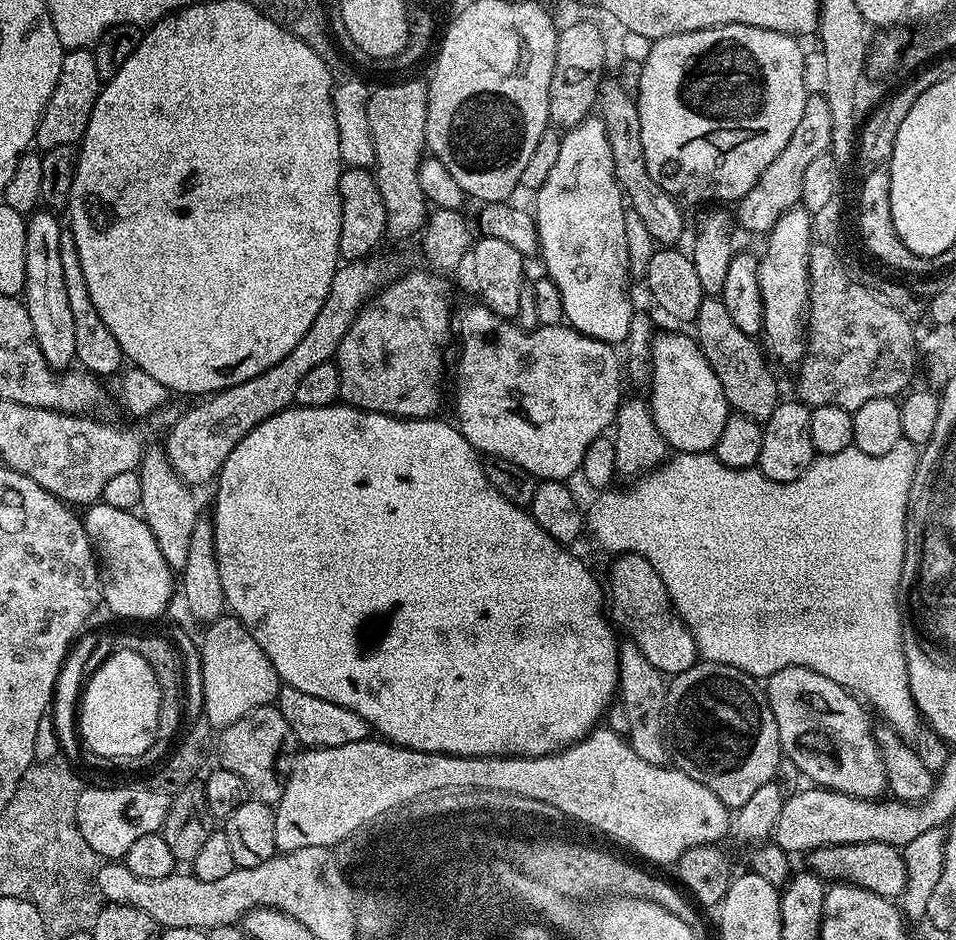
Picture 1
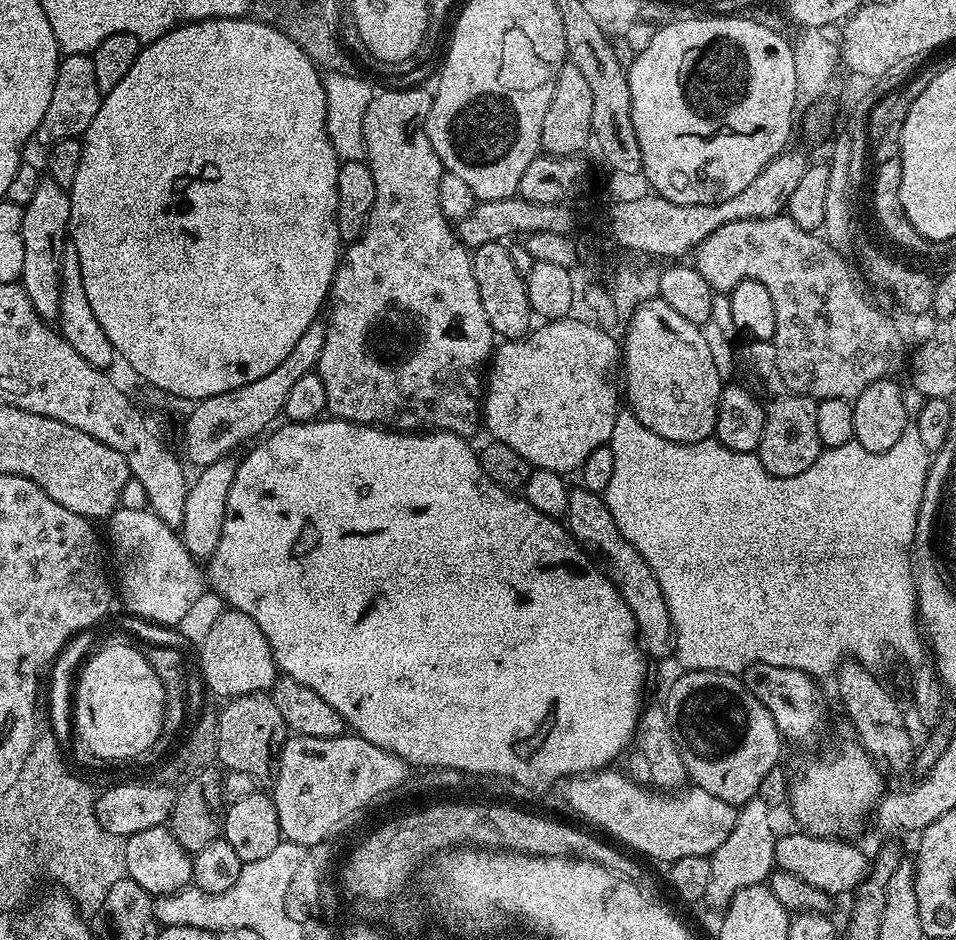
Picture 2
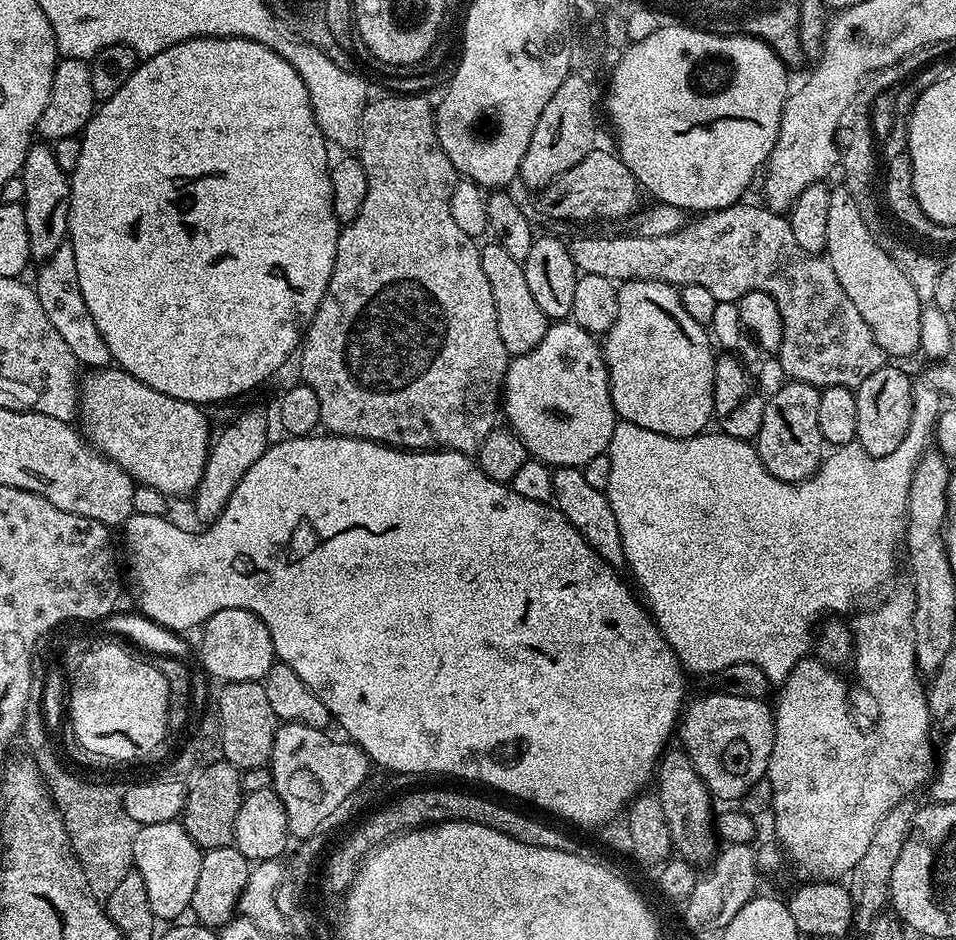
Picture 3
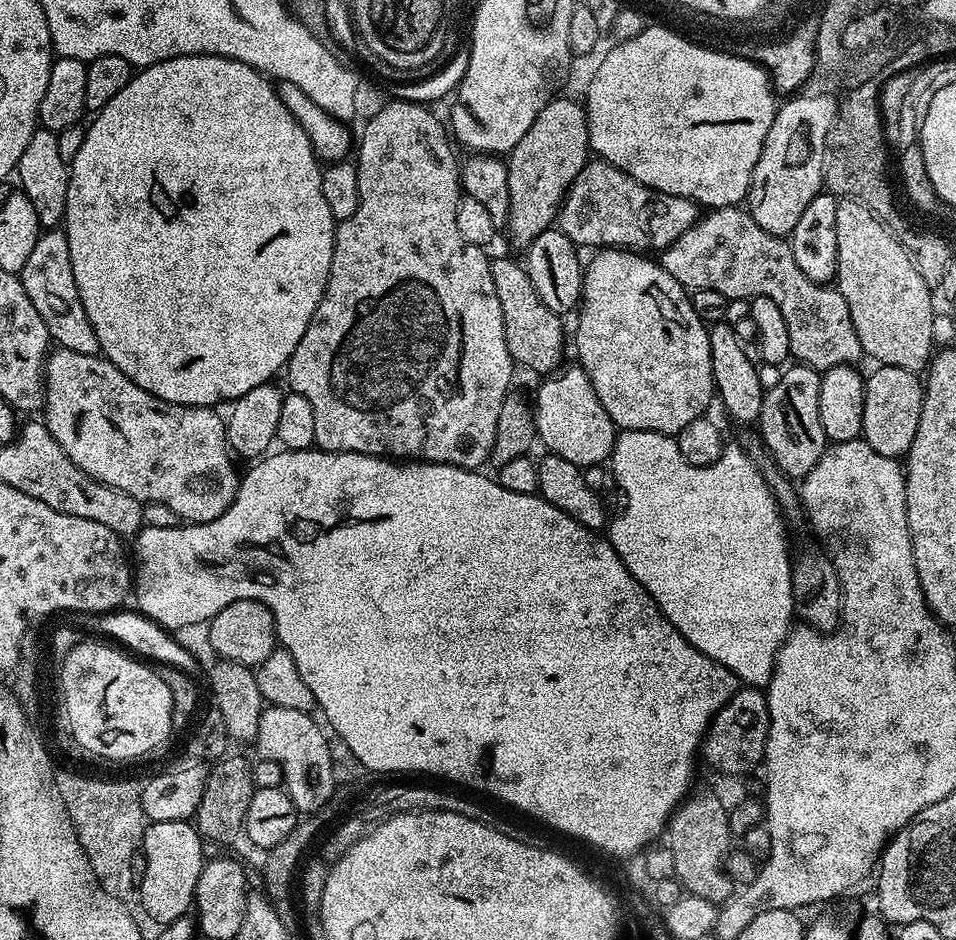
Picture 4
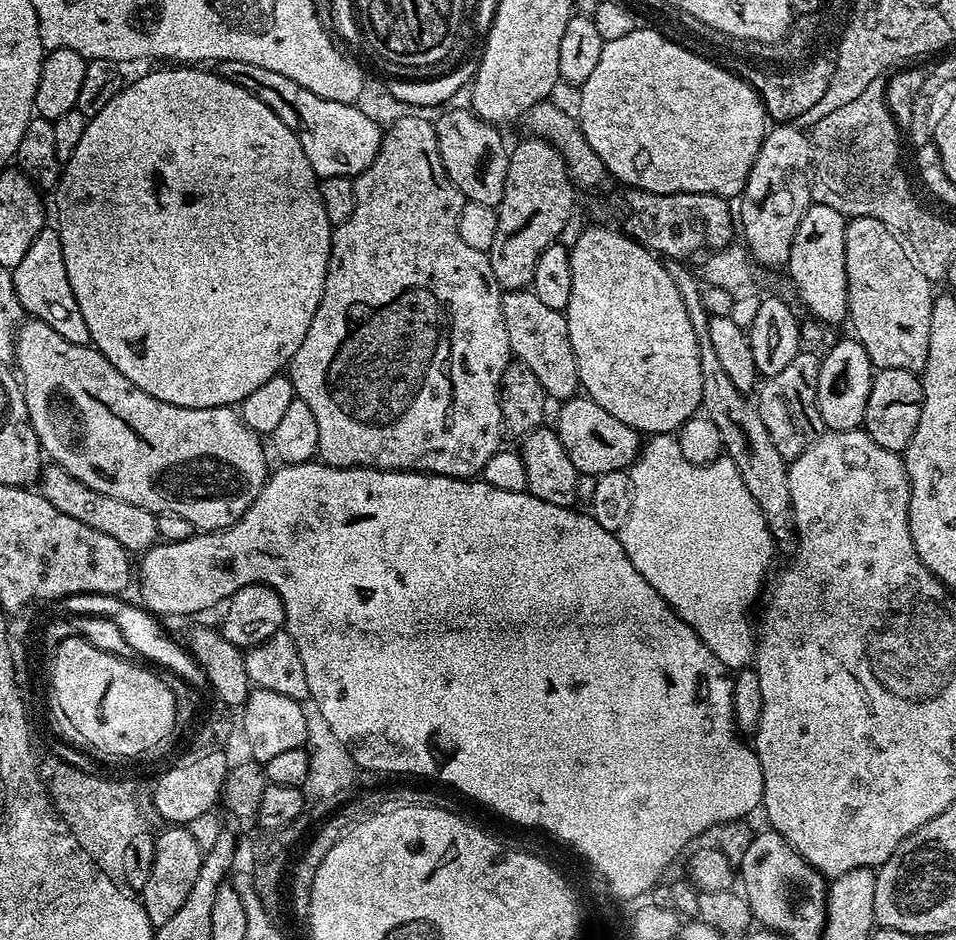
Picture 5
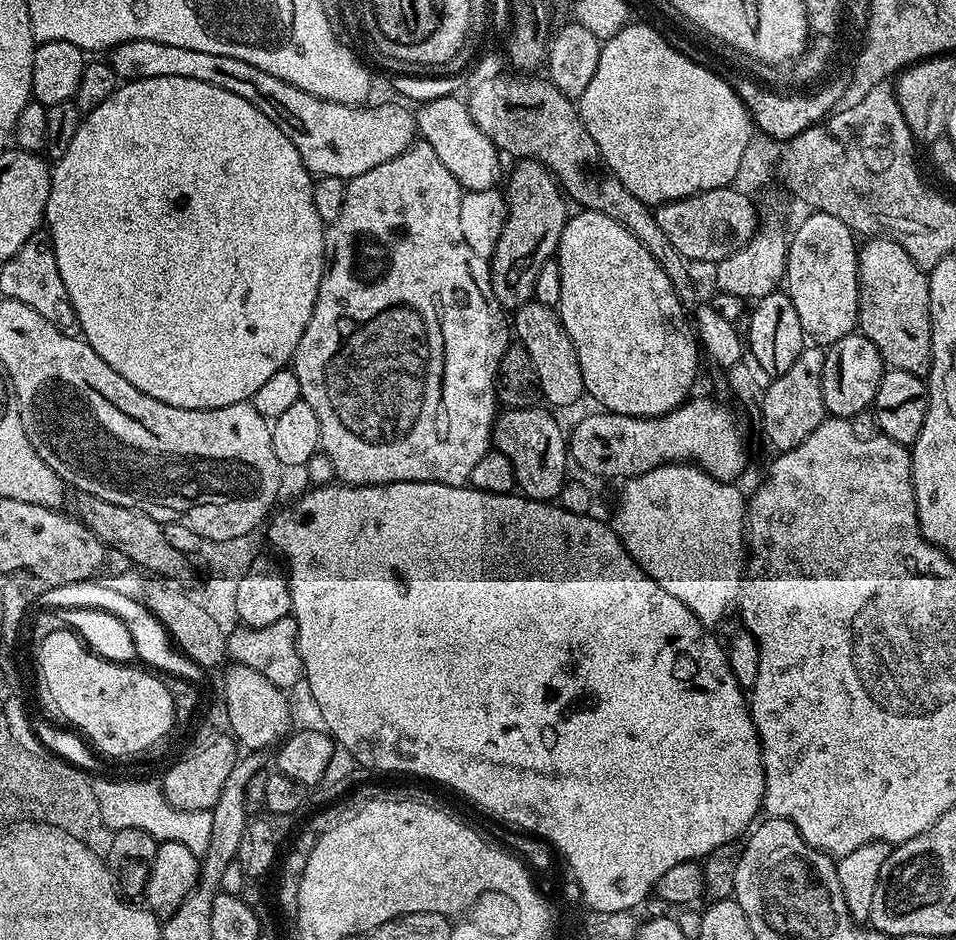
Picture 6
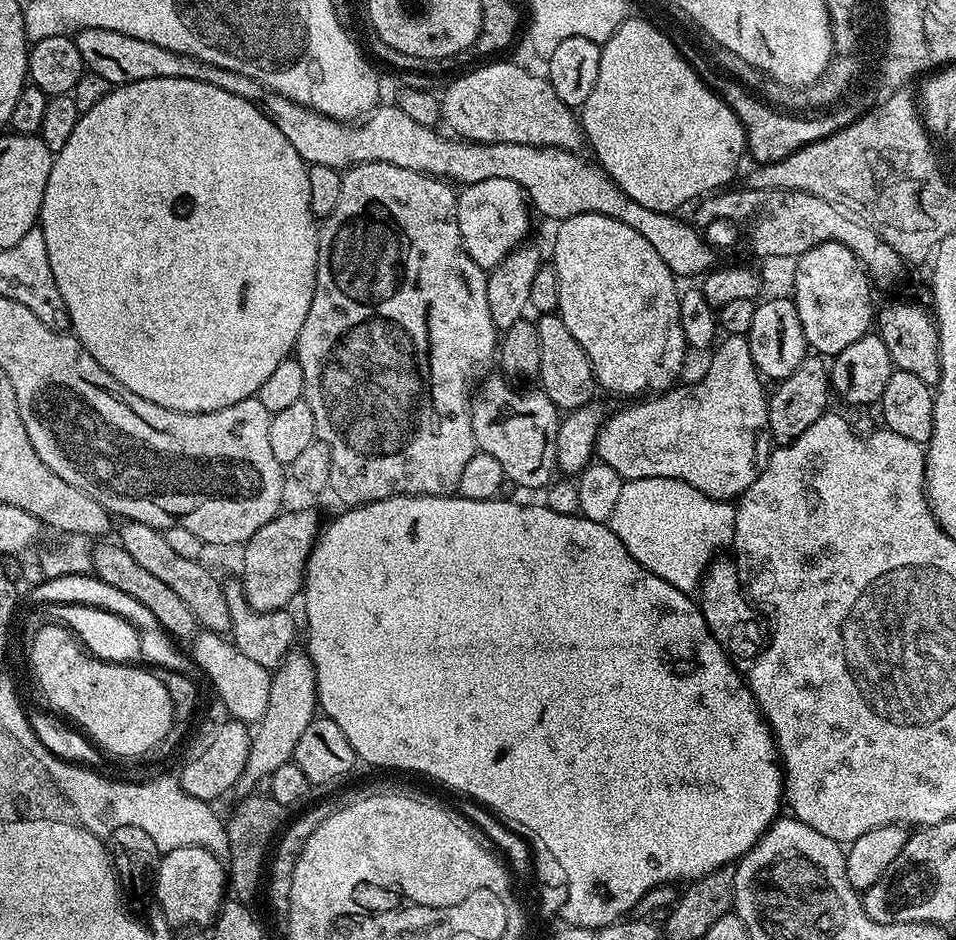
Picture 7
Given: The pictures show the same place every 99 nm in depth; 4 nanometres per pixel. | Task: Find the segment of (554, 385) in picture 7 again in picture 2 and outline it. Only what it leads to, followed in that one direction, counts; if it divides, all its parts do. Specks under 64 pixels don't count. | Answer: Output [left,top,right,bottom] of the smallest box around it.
[472,240,534,340]

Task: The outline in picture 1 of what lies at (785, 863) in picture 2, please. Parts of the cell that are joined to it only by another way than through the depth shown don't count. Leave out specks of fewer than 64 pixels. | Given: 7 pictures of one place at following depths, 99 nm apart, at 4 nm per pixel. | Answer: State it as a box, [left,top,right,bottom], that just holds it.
[807,842,907,898]

